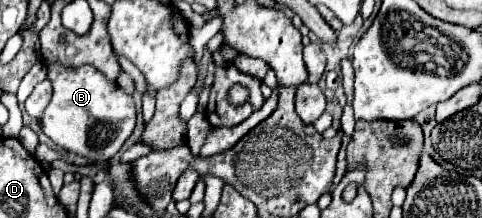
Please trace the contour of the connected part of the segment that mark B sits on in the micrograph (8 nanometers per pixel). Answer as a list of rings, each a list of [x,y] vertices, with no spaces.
[[[54,64],[48,66],[48,78],[54,94],[40,118],[44,134],[66,152],[88,160],[110,160],[134,130],[136,108],[132,96],[124,94],[116,82],[110,82],[92,66],[62,68]]]

